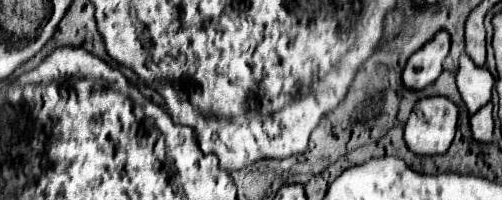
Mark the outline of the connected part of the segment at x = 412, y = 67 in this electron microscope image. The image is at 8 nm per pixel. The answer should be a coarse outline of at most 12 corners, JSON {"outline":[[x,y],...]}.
{"outline":[[439,30],[411,54],[403,84],[415,90],[433,84],[443,72],[451,46]]}

